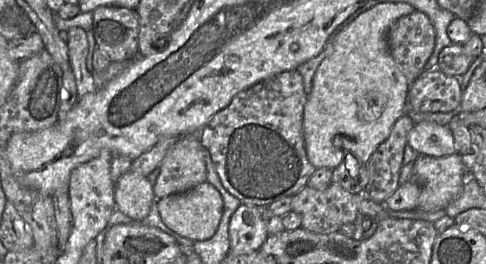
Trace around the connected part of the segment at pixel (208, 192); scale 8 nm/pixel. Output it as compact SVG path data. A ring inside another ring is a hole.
M206 181L188 192L159 199L157 207L162 221L170 229L192 241L204 241L212 238L218 229L223 214L223 199L219 191Z

